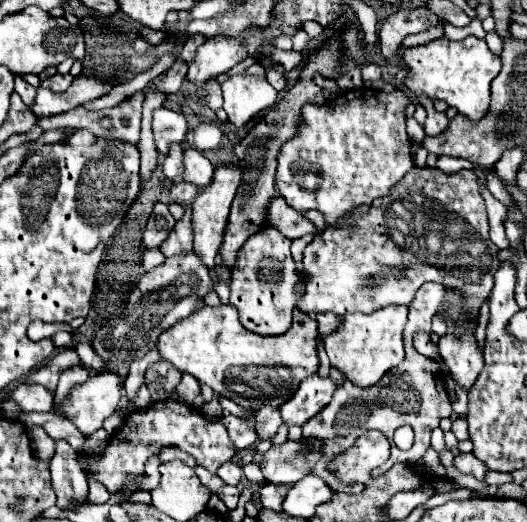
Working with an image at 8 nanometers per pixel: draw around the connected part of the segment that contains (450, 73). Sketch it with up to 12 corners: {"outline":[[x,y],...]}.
{"outline":[[484,40],[408,48],[410,94],[472,122],[488,112],[500,58]]}

